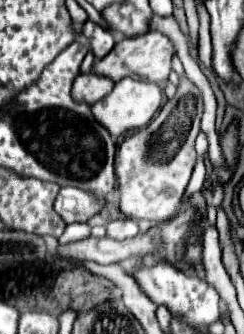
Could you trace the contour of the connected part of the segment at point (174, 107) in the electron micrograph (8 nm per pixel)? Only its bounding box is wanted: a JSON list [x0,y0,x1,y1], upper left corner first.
[116,77,202,223]

